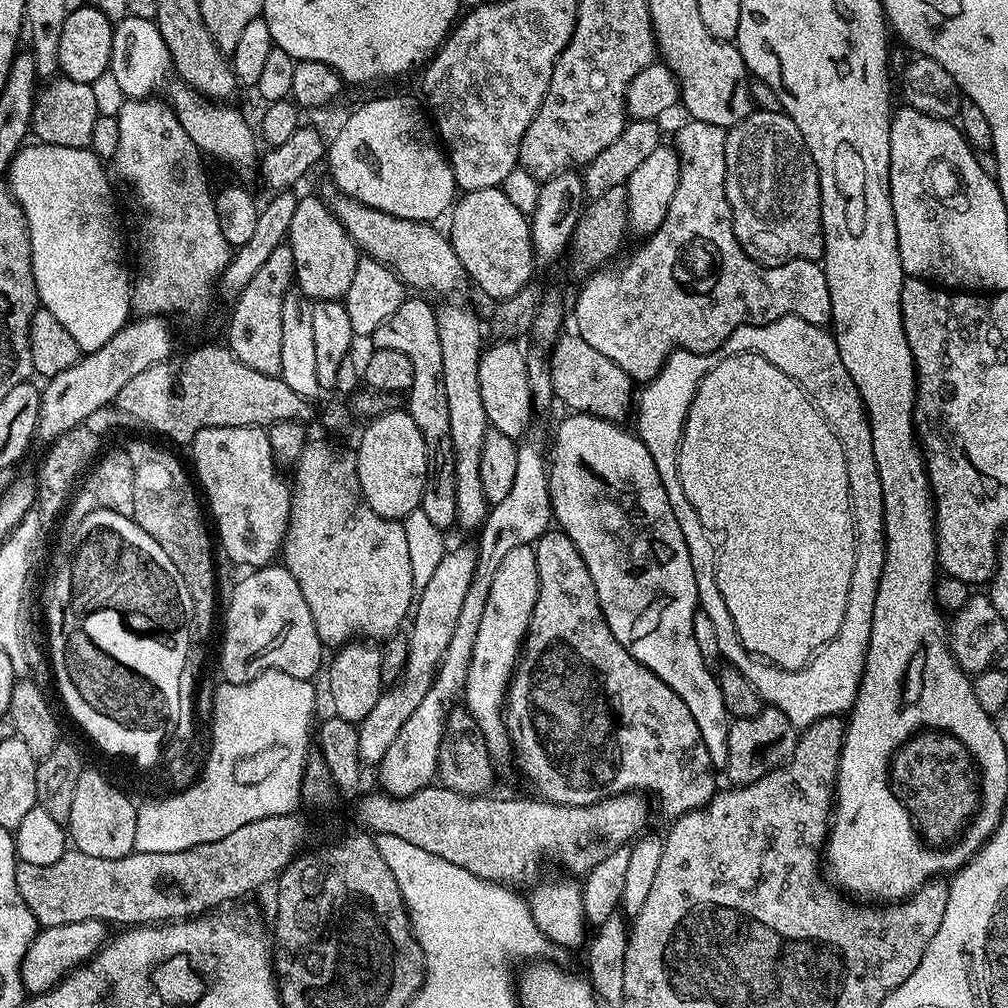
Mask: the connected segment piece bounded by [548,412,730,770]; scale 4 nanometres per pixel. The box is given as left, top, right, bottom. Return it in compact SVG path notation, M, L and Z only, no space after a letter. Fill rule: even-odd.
M580 412L566 416L556 428L556 437L553 435L550 440L548 485L555 523L578 546L590 578L594 578L594 590L598 590L598 602L614 638L686 702L694 722L698 722L698 730L702 730L702 742L706 742L713 769L723 770L730 717L726 702L722 702L720 681L706 666L698 642L694 642L694 614L698 610L694 566L690 566L690 550L686 550L686 538L682 538L674 510L670 510L666 486L658 478L658 466L654 466L650 450L646 450L635 431L627 432L623 423Z

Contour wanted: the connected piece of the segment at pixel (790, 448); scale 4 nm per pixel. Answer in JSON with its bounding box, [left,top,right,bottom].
[676,352,855,671]

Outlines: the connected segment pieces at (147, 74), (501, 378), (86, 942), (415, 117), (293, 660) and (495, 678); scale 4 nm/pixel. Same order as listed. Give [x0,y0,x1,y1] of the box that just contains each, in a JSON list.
[[109,15,172,99],[478,342,534,438],[20,920,109,993],[326,96,458,223],[220,566,326,684],[462,545,538,758]]

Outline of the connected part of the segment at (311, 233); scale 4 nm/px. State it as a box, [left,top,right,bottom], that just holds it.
[287,195,358,302]

